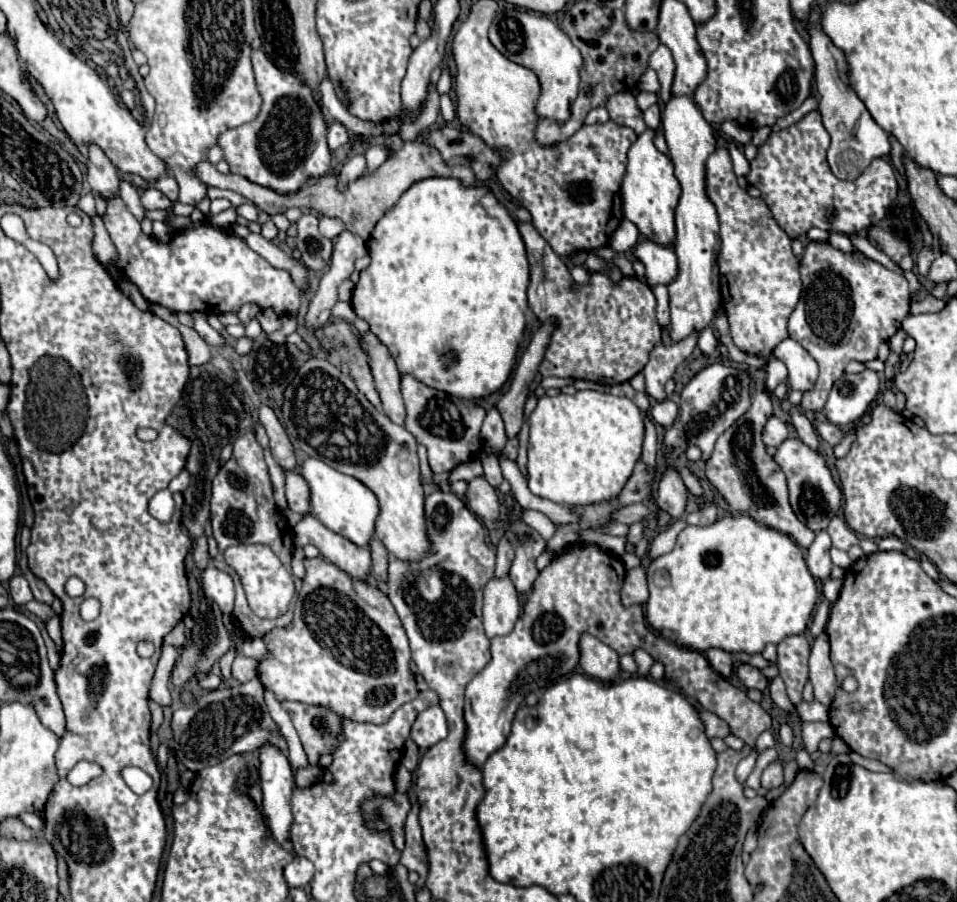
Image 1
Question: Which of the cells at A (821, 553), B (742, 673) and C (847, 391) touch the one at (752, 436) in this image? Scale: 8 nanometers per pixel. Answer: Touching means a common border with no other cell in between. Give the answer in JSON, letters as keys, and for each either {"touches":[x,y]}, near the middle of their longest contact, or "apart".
{"A":{"touches":[811,542]},"B":"apart","C":"apart"}

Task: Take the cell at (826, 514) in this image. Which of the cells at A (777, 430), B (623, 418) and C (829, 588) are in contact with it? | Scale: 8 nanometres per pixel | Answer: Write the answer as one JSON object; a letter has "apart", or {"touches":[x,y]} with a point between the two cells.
{"A":{"touches":[782,442]},"B":"apart","C":"apart"}

